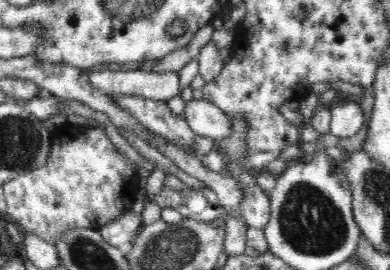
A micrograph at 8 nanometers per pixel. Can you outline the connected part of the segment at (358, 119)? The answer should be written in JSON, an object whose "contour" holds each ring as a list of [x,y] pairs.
{"contour":[[[347,100],[342,104],[334,104],[331,109],[330,134],[340,138],[354,136],[364,126],[364,113],[360,100]]]}

